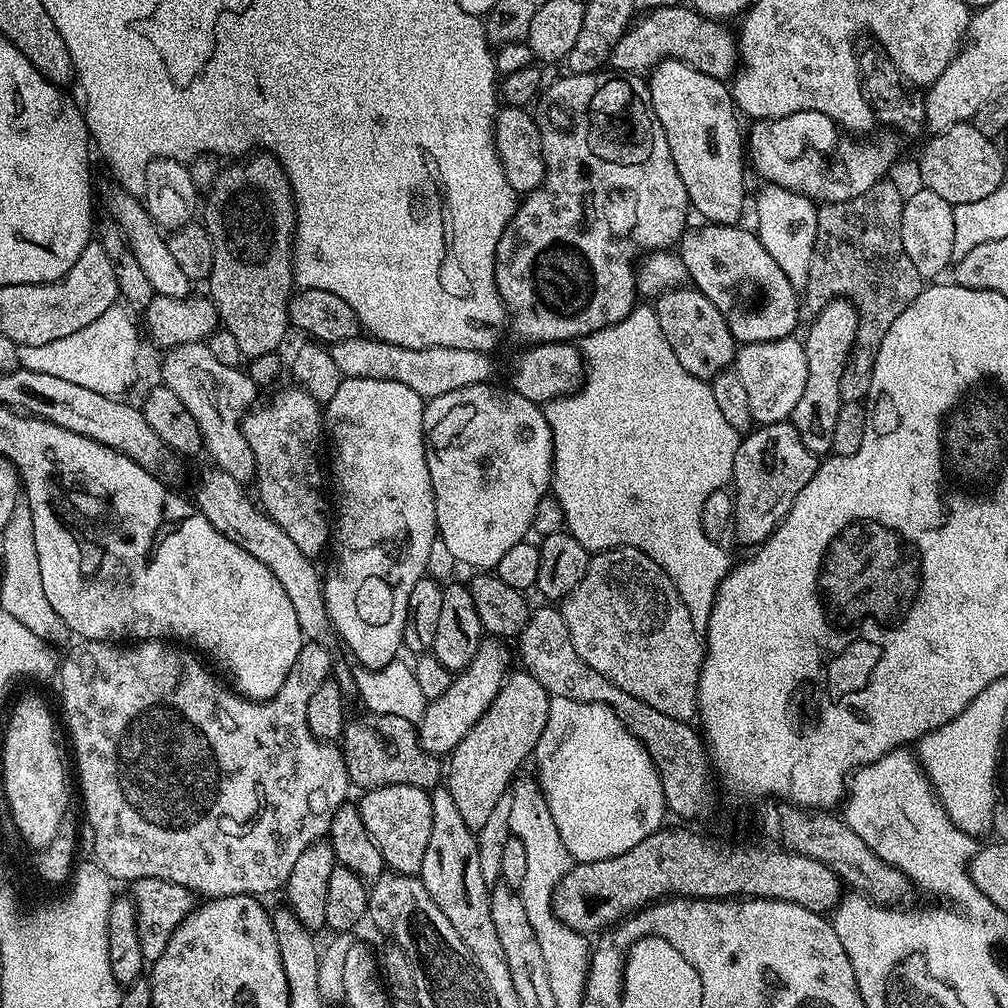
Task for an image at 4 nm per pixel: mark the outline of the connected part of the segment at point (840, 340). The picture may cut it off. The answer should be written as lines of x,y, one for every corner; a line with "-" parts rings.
831,300
821,312
815,313
813,320
816,321
809,326
808,337
802,340
806,350
806,390
802,390
802,398
798,398
790,422
798,430
798,438
802,438
802,446
818,458
824,458
834,446
834,425
842,403
838,382
842,382
842,370
846,370
851,361
860,323
848,300

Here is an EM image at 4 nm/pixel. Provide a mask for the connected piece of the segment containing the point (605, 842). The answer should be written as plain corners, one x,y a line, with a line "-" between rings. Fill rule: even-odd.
552,697
546,730
542,730
542,738
536,743
535,760
540,771
538,783
544,791
546,806
550,806
550,818
554,818
554,826
562,834
562,846
566,846
573,861
585,864
626,854
642,838
650,838
650,834
665,827
666,809
658,770
638,738
626,730
618,714
608,705

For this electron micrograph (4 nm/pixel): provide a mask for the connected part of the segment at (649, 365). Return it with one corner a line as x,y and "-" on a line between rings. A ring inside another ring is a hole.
640,302
632,309
622,322
612,324
609,328
603,328
592,332
582,340
582,355
586,365
586,379
578,392
570,396
561,396
559,400
550,400
543,405
544,417
552,431
552,486
551,495
562,506
566,531
570,533
589,554
605,552
611,548
641,548
674,582
674,590
678,590
678,598
686,602
686,610
690,610
690,618
697,630
707,629
708,619
714,606
714,598
720,589
720,583
728,577
730,563
728,564
728,552
720,544
715,544
708,537
704,529
704,503
723,486
732,480
732,467
734,466
734,454
738,450
741,437
736,429
726,422
722,410
718,410
718,402
714,402
711,383
694,378
690,370
682,367
674,350
670,350
670,342
662,334
662,326
656,317
656,309
651,303

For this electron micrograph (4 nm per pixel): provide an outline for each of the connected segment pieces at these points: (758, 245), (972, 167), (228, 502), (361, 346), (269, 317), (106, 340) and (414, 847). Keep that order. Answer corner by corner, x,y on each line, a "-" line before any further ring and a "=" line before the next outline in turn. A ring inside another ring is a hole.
709,224
689,227
678,241
682,262
686,262
689,281
707,300
714,302
730,326
737,345
774,342
795,333
802,313
798,290
782,274
778,262
766,254
759,236
751,227
=
970,122
955,124
944,132
927,137
920,152
920,184
929,188
938,198
946,198
953,206
966,202
978,202
986,194
994,194
1006,179
1004,160
993,141
987,140
=
209,467
209,472
200,476
200,485
196,488
194,503
200,513
230,542
234,542
246,554
258,558
282,582
282,590
286,590
286,598
294,605
294,614
298,617
299,629
303,636
311,643
322,645
329,651
335,651
339,647
339,637
335,633
332,622
326,610
324,601
324,582
321,569
316,569
313,557
302,554
290,534
279,528
267,512
261,510
254,503
253,497
244,493
245,485
241,481
230,478
221,468
=
367,334
346,338
331,345
330,351
341,377
382,378
390,382
402,382
402,386
410,386
410,390
423,396
425,401
450,394
450,390
462,390
462,386
487,384
496,372
496,364
491,360
493,357
486,352
458,350
450,346
411,348
377,340
=
271,154
249,155
247,158
241,159
239,162
232,162
229,166
221,167
218,178
214,182
214,186
209,188
206,193
206,199
202,204
202,223
205,230
210,234
210,242
214,242
214,270
210,270
206,281
207,295
210,297
212,304
216,307
216,314
219,323
226,329
230,330
230,334
234,334
234,338
238,338
238,346
242,349
242,354
248,360
260,360
268,356
271,352
276,352
280,348
280,343
287,338
290,333
290,325
288,323
288,299
292,297
294,291
294,281
292,279
292,246
296,239
296,199
292,193
290,182
286,178
284,168
280,161
=
115,304
75,334
55,339
45,346
20,345
20,365
36,373
57,375
66,382
100,394
123,395
136,380
140,352
138,330
129,315
131,313
123,305
=
391,784
381,788
369,788
358,800
358,807
362,814
362,822
366,822
366,830
370,838
378,846
385,865
391,871
401,872
407,876
415,876
422,866
422,854
426,854
426,842
430,842
430,826
434,826
434,810
429,789
410,786
409,784

